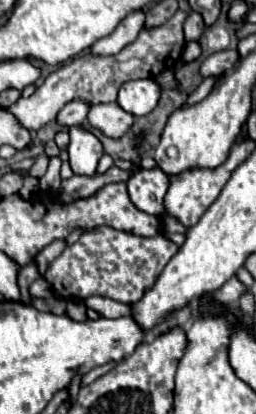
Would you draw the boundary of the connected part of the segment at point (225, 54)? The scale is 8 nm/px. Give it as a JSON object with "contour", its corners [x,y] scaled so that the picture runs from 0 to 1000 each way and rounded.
{"contour":[[[855,123],[816,133],[793,152],[785,152],[785,186],[848,186],[871,171],[902,167],[918,152],[934,147],[934,128],[926,123]]]}

